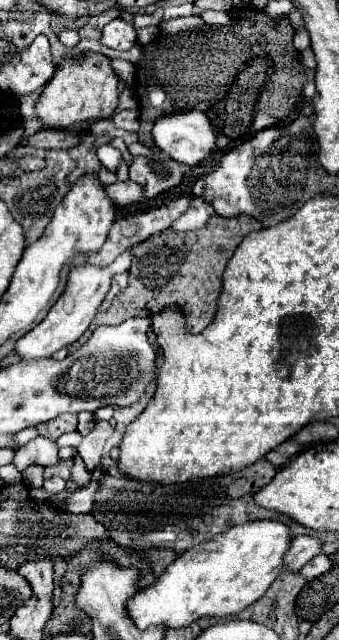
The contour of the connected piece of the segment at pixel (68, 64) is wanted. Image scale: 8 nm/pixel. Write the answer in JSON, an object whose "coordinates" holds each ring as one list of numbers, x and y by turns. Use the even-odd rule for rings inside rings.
{"coordinates":[[85,52,73,58,65,58,59,64,59,70,55,72,55,76,41,90,35,102,35,116,45,130,67,130,75,124,109,118,113,116,119,100,117,86,119,86,119,78,111,70,107,56],[81,56,85,56,85,60,79,64,75,58,81,58]]}

